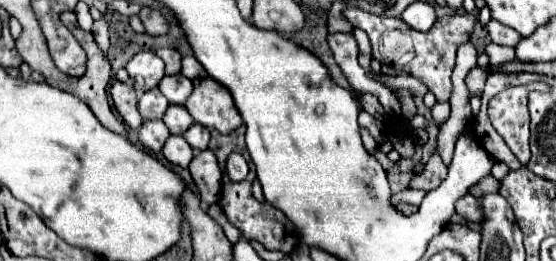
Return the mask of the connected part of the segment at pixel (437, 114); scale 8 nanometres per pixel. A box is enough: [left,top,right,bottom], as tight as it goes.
[430,101,450,127]

